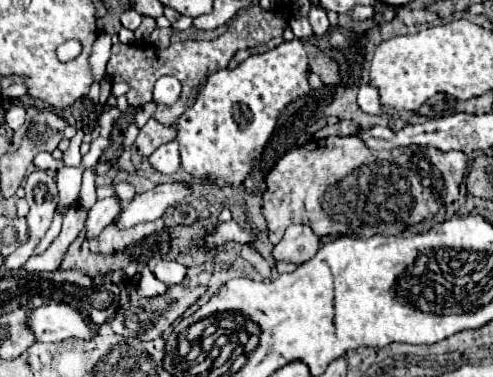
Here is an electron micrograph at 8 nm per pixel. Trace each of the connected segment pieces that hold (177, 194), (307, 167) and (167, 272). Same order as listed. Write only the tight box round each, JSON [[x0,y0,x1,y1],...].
[[118,183,190,227],[262,135,466,245],[154,261,186,287]]

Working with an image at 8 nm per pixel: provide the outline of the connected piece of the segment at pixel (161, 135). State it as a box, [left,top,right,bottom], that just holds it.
[134,117,176,155]

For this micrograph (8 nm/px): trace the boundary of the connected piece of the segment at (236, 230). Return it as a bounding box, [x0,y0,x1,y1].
[206,219,256,245]

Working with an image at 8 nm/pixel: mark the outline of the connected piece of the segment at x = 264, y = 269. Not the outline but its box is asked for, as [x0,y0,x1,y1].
[242,245,270,279]

